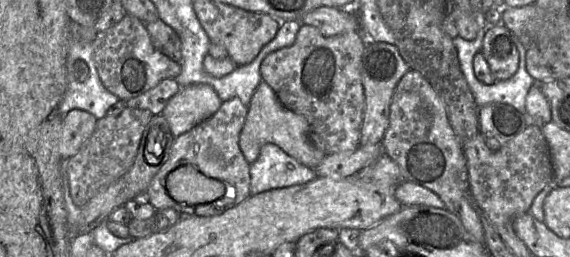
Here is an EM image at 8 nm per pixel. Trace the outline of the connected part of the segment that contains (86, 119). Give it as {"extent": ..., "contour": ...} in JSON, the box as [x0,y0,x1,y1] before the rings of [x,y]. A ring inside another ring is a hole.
{"extent":[59,109,98,159],"contour":[[[73,109],[63,117],[59,152],[62,159],[76,155],[90,139],[98,119],[90,112]]]}

